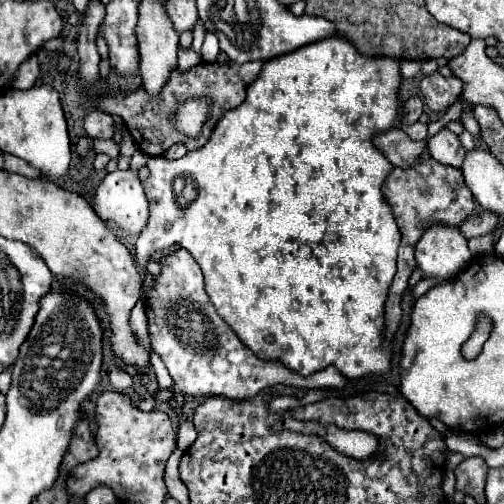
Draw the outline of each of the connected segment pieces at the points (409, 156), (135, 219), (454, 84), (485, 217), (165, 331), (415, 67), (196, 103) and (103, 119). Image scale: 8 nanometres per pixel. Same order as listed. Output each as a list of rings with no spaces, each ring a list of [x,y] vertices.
[[[392,129],[388,133],[382,133],[376,137],[378,149],[390,159],[394,167],[400,169],[410,169],[412,165],[418,163],[422,153],[428,147],[428,141],[414,141],[410,139],[402,129]]]
[[[136,151],[130,159],[130,169],[126,169],[126,171],[118,169],[114,173],[108,173],[102,179],[102,183],[98,185],[96,195],[94,195],[94,209],[100,215],[100,219],[114,221],[118,227],[122,227],[124,231],[128,231],[130,235],[136,235],[136,237],[144,231],[144,225],[148,225],[148,217],[150,217],[150,203],[146,199],[144,187],[138,177],[140,169],[148,163],[148,159],[150,159],[150,155]]]
[[[440,73],[426,75],[420,81],[420,93],[432,111],[444,113],[456,99],[462,97],[464,83],[458,77],[442,77]]]
[[[484,211],[480,215],[474,215],[470,219],[466,219],[462,225],[460,225],[460,233],[466,237],[466,239],[472,239],[472,237],[480,237],[480,235],[486,235],[486,233],[492,233],[492,229],[496,227],[498,223],[498,215],[490,213],[490,211]]]
[[[178,249],[162,259],[162,275],[154,279],[154,289],[146,305],[148,325],[150,325],[150,343],[152,349],[162,357],[166,369],[170,371],[174,385],[170,389],[160,389],[152,403],[168,403],[176,393],[184,397],[204,397],[204,395],[222,395],[230,399],[250,399],[256,397],[262,389],[284,383],[294,387],[328,387],[328,389],[346,389],[352,385],[334,365],[302,377],[286,369],[278,361],[264,361],[254,351],[242,345],[240,337],[218,317],[214,305],[210,303],[204,291],[204,275],[196,259],[186,251]]]
[[[420,60],[402,61],[400,65],[400,72],[404,79],[416,77],[420,73]]]
[[[192,99],[180,105],[174,121],[180,131],[184,131],[190,137],[196,137],[202,129],[202,123],[208,115],[208,101],[206,99]]]
[[[88,111],[84,117],[84,129],[88,137],[94,137],[94,139],[112,139],[114,137],[112,117],[102,111]]]

